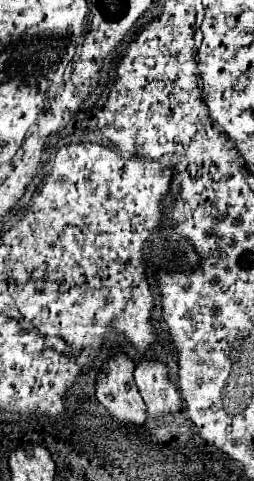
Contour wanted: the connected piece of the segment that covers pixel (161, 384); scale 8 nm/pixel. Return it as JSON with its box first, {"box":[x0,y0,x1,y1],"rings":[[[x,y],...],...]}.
{"box":[134,359,180,417],"rings":[[[140,359],[134,369],[134,379],[148,407],[150,417],[162,417],[180,409],[180,395],[168,377],[168,369],[158,359]]]}

